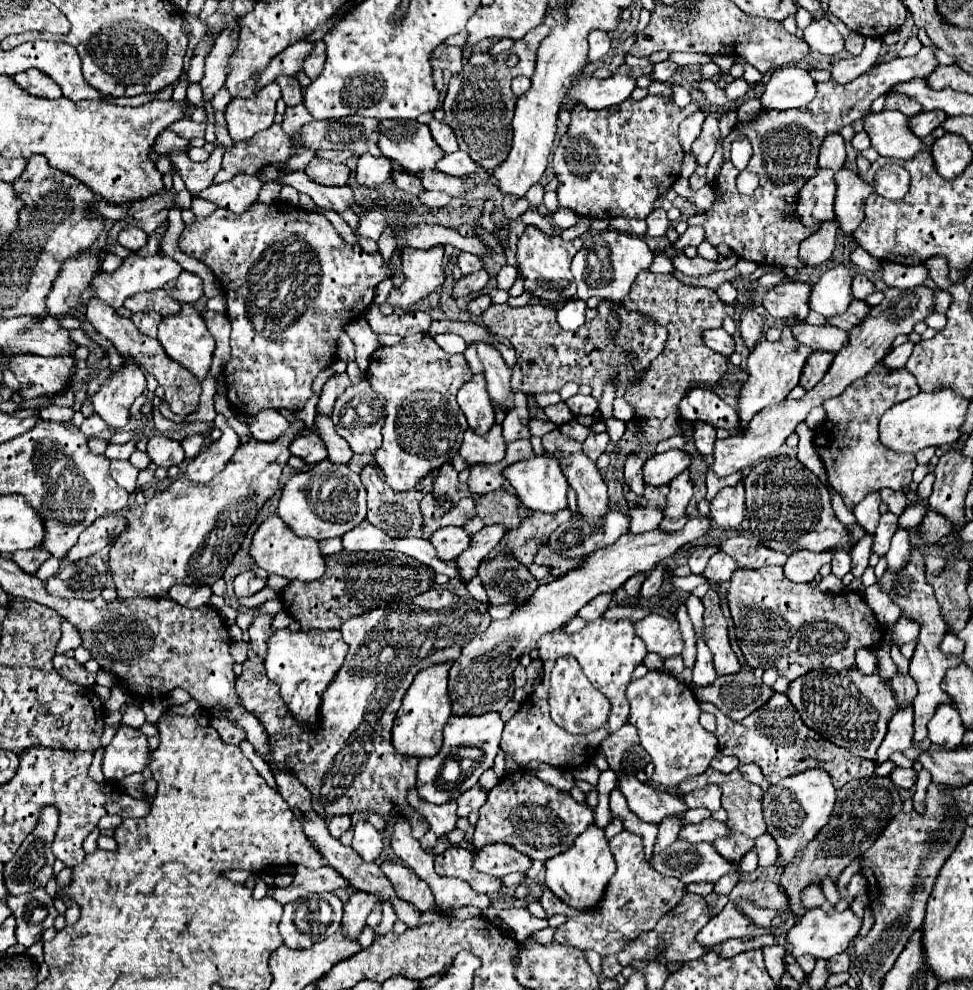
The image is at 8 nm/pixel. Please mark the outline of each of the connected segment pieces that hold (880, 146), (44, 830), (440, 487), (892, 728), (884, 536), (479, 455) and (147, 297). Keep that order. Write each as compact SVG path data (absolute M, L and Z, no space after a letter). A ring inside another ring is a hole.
M882 109L880 113L868 111L864 115L864 131L882 157L906 161L924 151L922 141L908 129L908 121L910 119L896 109Z
M54 805L44 807L38 827L32 831L32 835L26 837L26 841L20 845L20 849L16 851L12 861L4 863L4 883L6 883L6 889L10 895L20 895L20 893L28 893L38 887L46 887L46 883L52 875L52 865L56 861L56 857L52 857L52 851L50 851L52 837L56 833L56 825L58 825L56 807Z
M444 465L440 469L440 477L436 477L436 487L432 491L436 497L438 495L448 495L452 499L452 503L460 501L462 497L472 497L472 493L468 493L468 485L458 481L458 473L452 465Z
M912 705L900 707L900 711L892 717L890 725L888 725L888 733L882 741L882 747L878 749L878 755L874 759L876 767L882 765L884 761L890 759L890 755L894 751L904 751L908 747L922 747L923 750L928 750L931 746L931 741L925 739L924 743L916 745L912 741Z
M884 513L880 517L880 523L874 531L874 543L872 543L872 553L876 553L878 557L886 555L886 551L890 549L890 539L898 529L898 517L894 513Z
M494 423L494 427L486 435L476 435L472 429L466 429L464 441L460 447L460 455L472 463L496 463L506 453L506 441L502 437L502 425Z
M156 289L152 293L140 293L140 295L132 295L124 301L124 307L130 309L132 313L140 313L140 311L156 311L162 317L168 315L176 315L180 311L180 303L172 301L172 297L168 297L168 293L164 293L164 289Z

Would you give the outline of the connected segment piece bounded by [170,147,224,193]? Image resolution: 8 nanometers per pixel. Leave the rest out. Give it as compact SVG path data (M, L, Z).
M216 147L208 161L204 163L194 163L186 153L174 153L170 161L176 165L178 173L182 175L182 181L186 183L186 189L190 193L200 193L208 189L214 183L214 175L220 171L224 147Z

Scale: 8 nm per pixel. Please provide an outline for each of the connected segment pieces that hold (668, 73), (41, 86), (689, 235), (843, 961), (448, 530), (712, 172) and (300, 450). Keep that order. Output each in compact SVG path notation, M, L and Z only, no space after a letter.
M662 61L662 63L656 63L656 65L654 65L652 79L654 79L654 81L668 81L676 71L678 71L678 65L676 65L676 63L672 63L672 61Z
M30 69L28 73L18 73L14 77L14 81L30 95L36 95L36 97L46 97L46 99L58 99L62 93L60 93L60 87L50 79L50 77L44 77L44 73L40 73L38 69Z
M688 227L686 233L682 233L680 239L674 243L674 249L680 253L688 245L698 247L702 241L704 241L704 229L700 229L700 227Z
M848 953L836 955L836 957L828 959L828 963L826 963L826 969L830 973L842 973L842 971L848 971L848 967L850 967L850 955Z
M442 527L432 535L430 543L436 547L440 559L454 561L470 547L470 535L462 527Z
M722 145L716 147L716 155L708 163L708 183L712 185L712 179L716 179L716 173L720 171L720 161L722 161Z
M314 431L308 435L296 437L290 443L290 451L292 451L292 455L302 457L308 465L316 465L326 459L326 445Z

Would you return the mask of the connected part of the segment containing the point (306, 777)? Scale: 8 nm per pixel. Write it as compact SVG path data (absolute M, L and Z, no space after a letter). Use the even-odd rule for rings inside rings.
M434 585L424 595L418 595L410 601L390 603L386 607L344 621L340 631L344 641L350 645L350 651L332 683L322 693L318 725L300 725L288 713L288 707L284 705L276 689L276 683L266 677L260 657L250 657L242 663L244 671L236 679L236 695L240 699L240 705L248 709L248 713L252 713L268 733L268 763L272 765L272 769L286 769L292 775L296 775L296 779L310 791L312 809L320 817L330 819L334 815L352 815L356 811L374 811L384 819L400 815L408 819L408 823L412 825L412 835L420 839L428 831L428 823L420 819L418 811L414 811L406 801L410 787L416 783L418 759L398 753L392 745L392 725L400 707L400 695L406 693L414 675L420 669L426 669L426 665L454 663L460 657L462 647L468 641L472 641L478 633L482 633L488 627L488 623L490 615L486 607L478 603L474 597L458 597L452 591Z

